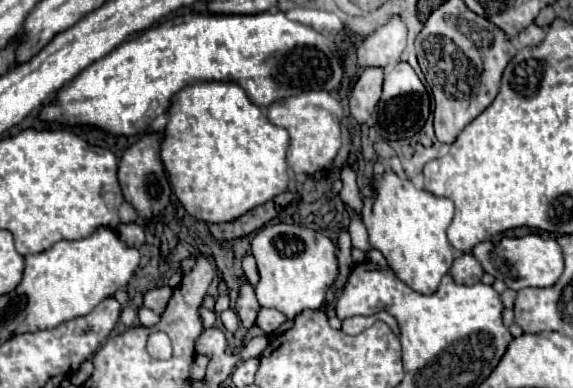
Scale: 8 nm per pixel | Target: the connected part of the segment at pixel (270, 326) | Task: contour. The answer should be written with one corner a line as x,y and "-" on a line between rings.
261,309
259,311
259,317
257,317
257,325
265,331
265,333
271,333
275,331
283,321
285,321
285,313
279,313
277,309

